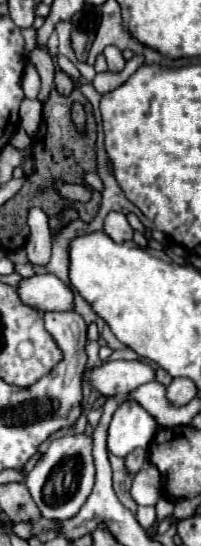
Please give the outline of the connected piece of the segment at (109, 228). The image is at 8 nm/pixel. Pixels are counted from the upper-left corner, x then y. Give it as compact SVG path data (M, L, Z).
M109 213L105 219L105 233L113 237L113 241L131 241L135 231L131 229L123 213Z

